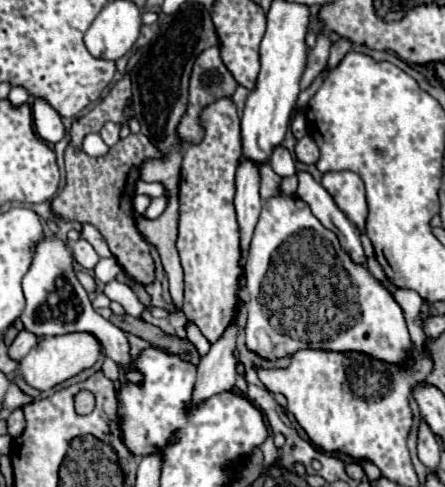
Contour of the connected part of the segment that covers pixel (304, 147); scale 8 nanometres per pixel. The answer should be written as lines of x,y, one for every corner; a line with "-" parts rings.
305,135
303,139
297,141
295,155
297,155
297,161
311,165
311,163
317,163
317,159
319,159
319,147
315,145
315,141
309,135

